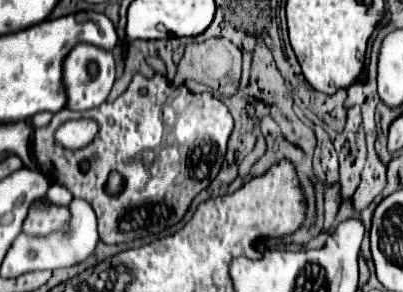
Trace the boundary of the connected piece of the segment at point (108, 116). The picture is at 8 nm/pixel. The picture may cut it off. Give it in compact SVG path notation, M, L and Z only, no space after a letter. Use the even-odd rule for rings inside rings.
M134 74L130 86L122 96L118 96L114 102L104 102L100 108L92 108L88 112L72 112L72 110L60 110L54 114L48 126L38 128L36 132L42 132L44 140L54 140L56 128L72 118L92 118L98 124L96 138L78 150L68 150L54 142L50 150L50 176L54 182L66 186L74 198L86 200L98 216L98 236L106 244L122 244L132 242L148 236L156 236L162 230L178 224L182 216L186 214L190 206L190 194L194 196L204 190L218 174L226 144L232 132L232 116L228 108L214 98L210 92L192 94L186 86L174 86L166 80L162 74L154 74L152 78L144 78L142 74ZM192 156L196 156L196 174L192 176ZM110 172L120 172L124 178L124 190L116 196L106 192L106 180Z

